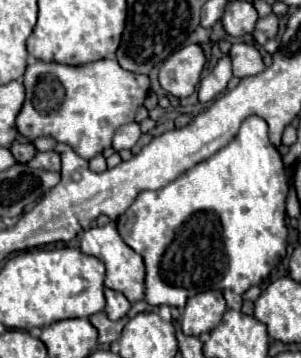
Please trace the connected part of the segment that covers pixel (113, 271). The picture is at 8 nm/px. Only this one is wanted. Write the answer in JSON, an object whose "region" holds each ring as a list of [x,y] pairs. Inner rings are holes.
{"region":[[[107,223],[105,227],[93,227],[87,229],[81,237],[81,251],[87,255],[97,257],[99,261],[105,263],[107,267],[107,275],[105,275],[105,287],[123,293],[131,303],[143,299],[143,283],[145,283],[145,267],[143,267],[143,257],[139,253],[135,253],[119,235],[115,223]]]}

